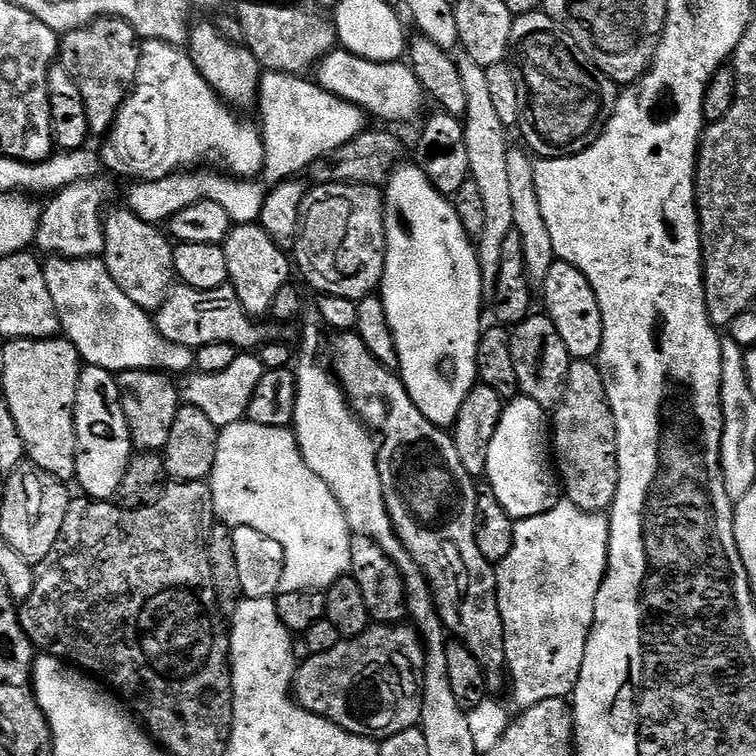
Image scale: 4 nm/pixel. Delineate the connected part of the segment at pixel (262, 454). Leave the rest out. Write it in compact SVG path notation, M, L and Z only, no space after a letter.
M245 418L237 424L228 424L220 429L218 454L210 483L217 517L236 516L237 525L256 528L284 547L284 569L280 583L283 591L324 592L331 588L333 582L349 573L354 529L331 486L304 460L300 452L300 441L296 439L296 433L291 427L264 426Z

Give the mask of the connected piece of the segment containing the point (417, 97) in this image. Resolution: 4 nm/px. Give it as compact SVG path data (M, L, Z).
M333 50L318 65L318 83L329 92L371 110L384 119L412 120L426 101L426 89L411 63L367 60L358 52Z

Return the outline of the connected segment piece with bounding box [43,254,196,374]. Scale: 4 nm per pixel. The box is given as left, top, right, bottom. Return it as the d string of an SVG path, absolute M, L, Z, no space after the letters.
M54 254L43 265L47 286L59 312L61 329L87 365L98 365L117 374L130 369L153 369L177 374L195 367L195 351L167 340L151 313L138 306L118 286L101 257Z

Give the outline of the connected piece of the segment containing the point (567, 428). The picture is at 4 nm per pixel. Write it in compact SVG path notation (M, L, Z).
M592 358L572 361L568 386L564 389L562 399L555 405L557 408L556 420L554 416L554 452L559 459L560 456L564 459L564 465L559 465L558 472L562 477L562 488L567 499L588 512L603 513L611 509L616 502L616 491L620 485L620 447L616 430L616 409L610 399L610 384L601 365L596 363L597 361Z

